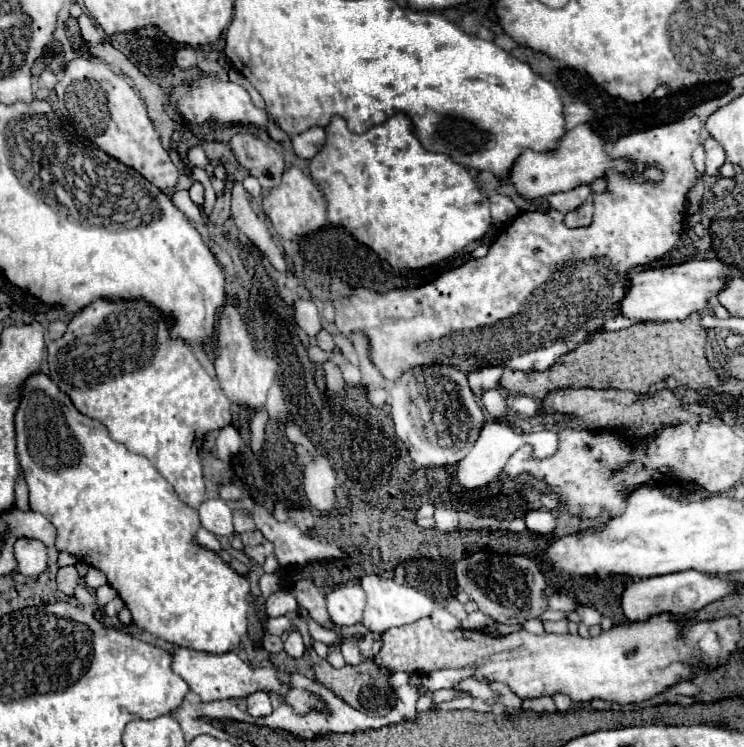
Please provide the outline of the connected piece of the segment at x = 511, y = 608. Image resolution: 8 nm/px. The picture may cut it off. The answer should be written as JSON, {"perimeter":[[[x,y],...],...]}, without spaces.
{"perimeter":[[[475,552],[455,564],[455,578],[459,588],[479,604],[479,610],[499,624],[525,624],[527,618],[537,618],[547,610],[545,576],[527,556]]]}

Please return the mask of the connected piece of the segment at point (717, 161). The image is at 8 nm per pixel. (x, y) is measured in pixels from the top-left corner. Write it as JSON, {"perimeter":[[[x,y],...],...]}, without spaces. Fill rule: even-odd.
{"perimeter":[[[707,138],[705,140],[705,174],[707,176],[715,176],[715,174],[719,174],[719,168],[723,166],[723,162],[725,162],[725,150],[721,148],[721,144],[715,140],[715,138]]]}

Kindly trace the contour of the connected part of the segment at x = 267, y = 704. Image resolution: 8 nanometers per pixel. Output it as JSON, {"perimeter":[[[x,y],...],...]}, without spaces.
{"perimeter":[[[255,692],[247,698],[247,712],[253,716],[253,718],[259,718],[259,716],[267,716],[273,712],[273,706],[271,706],[271,700],[269,700],[269,694],[267,692]]]}

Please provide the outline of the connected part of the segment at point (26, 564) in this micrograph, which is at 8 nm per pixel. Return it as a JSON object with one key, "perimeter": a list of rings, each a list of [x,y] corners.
{"perimeter":[[[19,538],[15,542],[15,560],[17,570],[25,576],[39,576],[47,568],[47,556],[45,556],[45,544],[31,538]]]}

